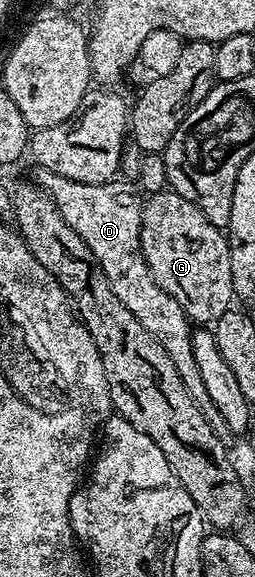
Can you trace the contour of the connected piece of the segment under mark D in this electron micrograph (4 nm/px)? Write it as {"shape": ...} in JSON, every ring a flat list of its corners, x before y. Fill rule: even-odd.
{"shape":[[38,168,35,176,36,184,45,189,55,199,63,219,75,227,75,235,91,247,91,255,103,267,103,275,107,275,107,283,111,283,115,295,119,295,119,300,123,302,123,307,163,343,163,348,167,350,167,355,171,355,171,363,175,363,175,371,179,371,179,379,183,379,183,387,195,399,199,411,211,423,211,431,219,435,222,439,230,436,227,423,223,423,223,415,215,411,215,403,211,403,207,396,203,378,199,376,199,367,195,363,195,351,191,347,194,326,189,320,189,316,155,283,147,263,143,259,141,250,141,224,143,223,143,197,136,184,114,179,102,185,92,185,91,183,75,183,75,179,67,179,55,175,51,171]]}

